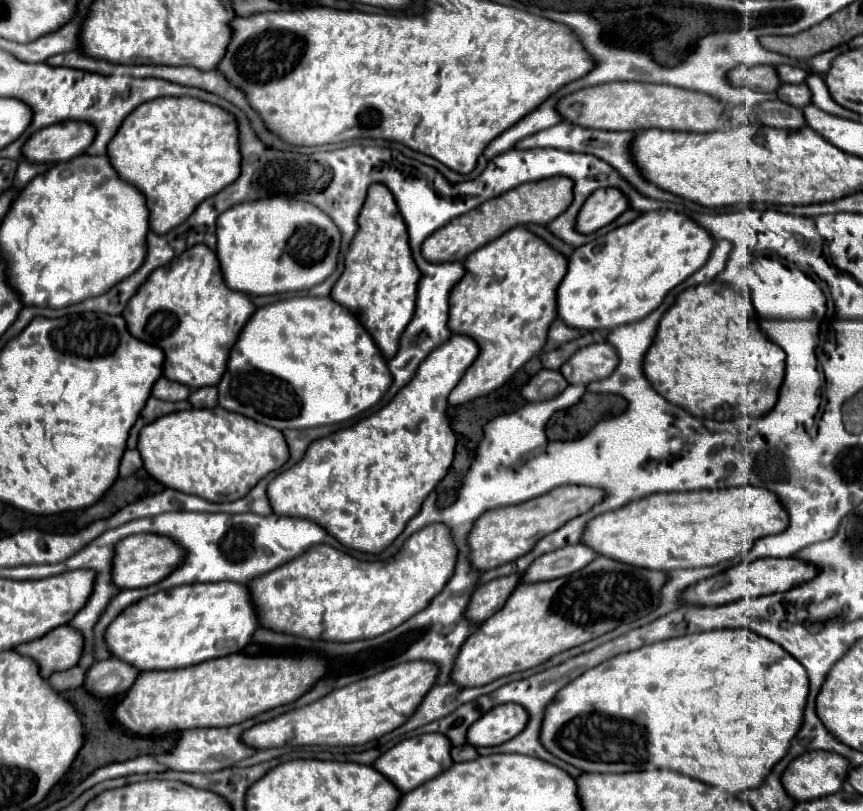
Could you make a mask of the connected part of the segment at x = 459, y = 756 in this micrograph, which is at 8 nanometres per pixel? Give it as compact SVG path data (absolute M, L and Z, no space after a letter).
M460 745L460 747L454 747L452 749L452 759L454 759L454 763L462 763L462 761L470 761L470 759L476 759L478 757L478 753L476 753L476 749L472 747L472 745Z

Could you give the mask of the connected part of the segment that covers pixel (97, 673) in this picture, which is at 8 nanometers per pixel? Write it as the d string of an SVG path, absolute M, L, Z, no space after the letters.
M114 657L106 661L96 661L86 671L84 689L94 697L112 697L112 695L124 693L130 687L130 683L134 683L136 675L138 675L138 669Z

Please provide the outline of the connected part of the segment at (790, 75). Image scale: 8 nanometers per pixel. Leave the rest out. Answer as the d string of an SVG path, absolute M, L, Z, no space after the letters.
M778 65L776 71L778 71L778 77L782 83L804 83L806 73L808 73L806 69L792 67L792 65Z

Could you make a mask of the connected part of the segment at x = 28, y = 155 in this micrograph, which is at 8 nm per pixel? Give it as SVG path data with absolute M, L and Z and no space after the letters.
M64 121L36 131L22 147L22 157L30 163L70 161L86 151L94 139L90 123Z

